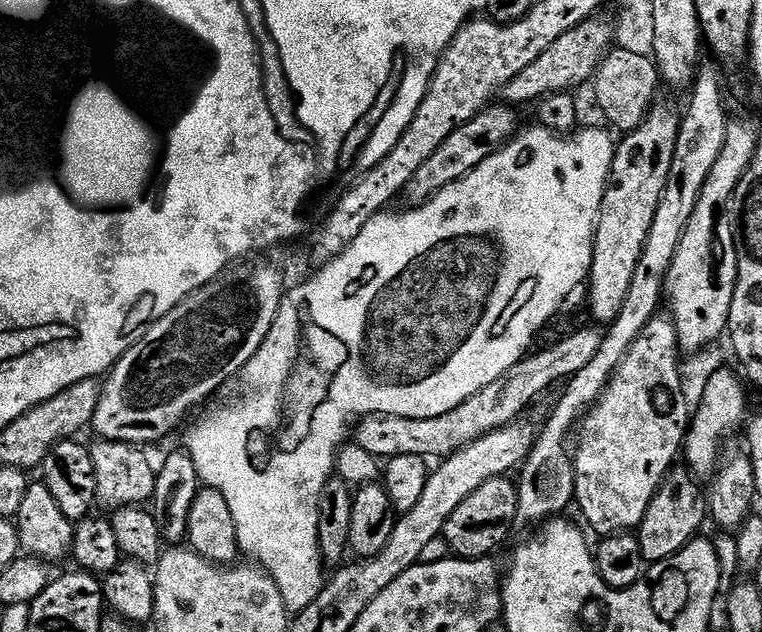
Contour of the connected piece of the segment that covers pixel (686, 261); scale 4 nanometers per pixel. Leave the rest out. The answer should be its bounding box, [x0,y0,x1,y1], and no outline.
[663,232,733,352]

